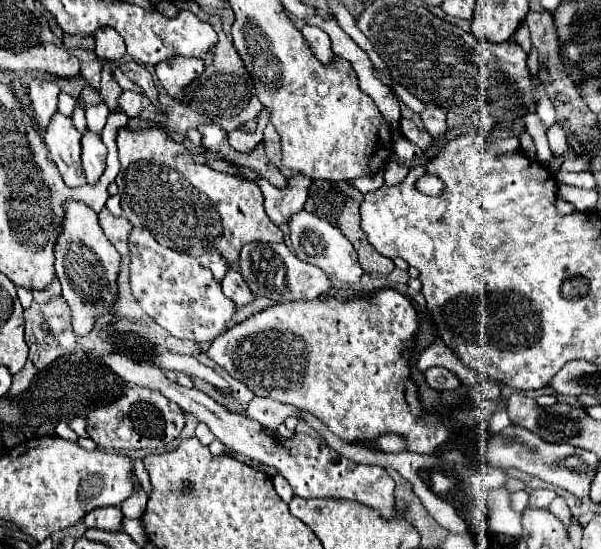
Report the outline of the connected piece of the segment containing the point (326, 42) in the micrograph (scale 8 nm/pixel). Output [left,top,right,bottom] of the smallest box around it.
[304,25,334,65]

